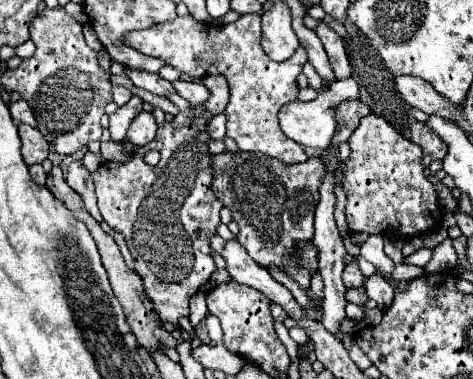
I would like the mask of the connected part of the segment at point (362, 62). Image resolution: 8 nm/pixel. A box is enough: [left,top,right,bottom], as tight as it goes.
[344,20,448,167]

